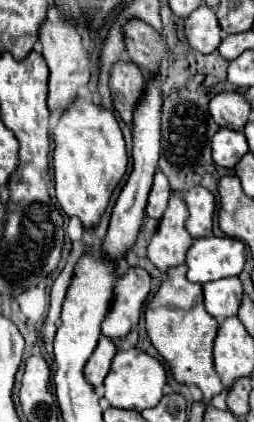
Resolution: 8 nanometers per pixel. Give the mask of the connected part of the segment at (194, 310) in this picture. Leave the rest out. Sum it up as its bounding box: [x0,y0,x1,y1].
[145,264,223,402]

